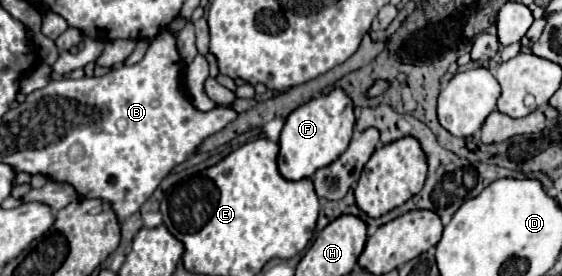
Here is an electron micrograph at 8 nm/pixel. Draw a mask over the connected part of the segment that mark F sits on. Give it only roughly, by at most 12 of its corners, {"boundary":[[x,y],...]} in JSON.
{"boundary":[[340,88],[296,108],[280,174],[310,178],[348,148],[354,106]]}

